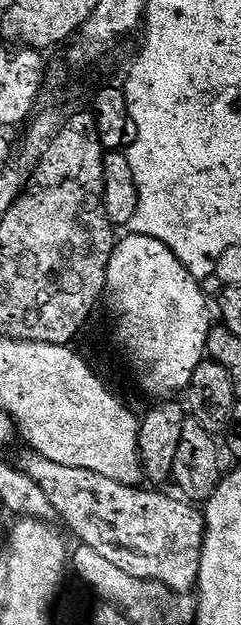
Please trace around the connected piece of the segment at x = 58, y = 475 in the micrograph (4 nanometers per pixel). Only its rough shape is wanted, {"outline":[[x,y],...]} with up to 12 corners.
{"outline":[[26,452],[18,468],[102,558],[190,593],[205,517]]}

